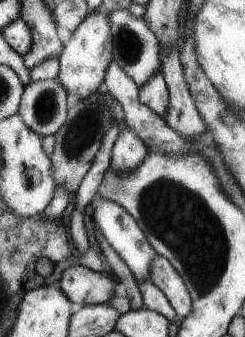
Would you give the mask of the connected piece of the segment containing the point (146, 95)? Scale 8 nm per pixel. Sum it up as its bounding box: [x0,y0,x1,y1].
[136,67,168,117]

